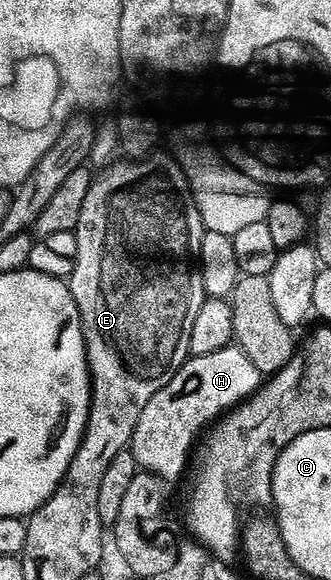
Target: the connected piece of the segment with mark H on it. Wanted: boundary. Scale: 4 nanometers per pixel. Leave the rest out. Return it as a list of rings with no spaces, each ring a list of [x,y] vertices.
[[[237,345],[216,349],[216,353],[207,355],[191,355],[172,381],[168,381],[168,385],[144,405],[140,421],[136,421],[136,429],[130,438],[130,454],[143,472],[150,472],[163,481],[180,478],[186,471],[186,462],[191,462],[190,450],[194,442],[199,442],[208,425],[245,403],[258,391],[263,379],[256,365],[248,361]]]

